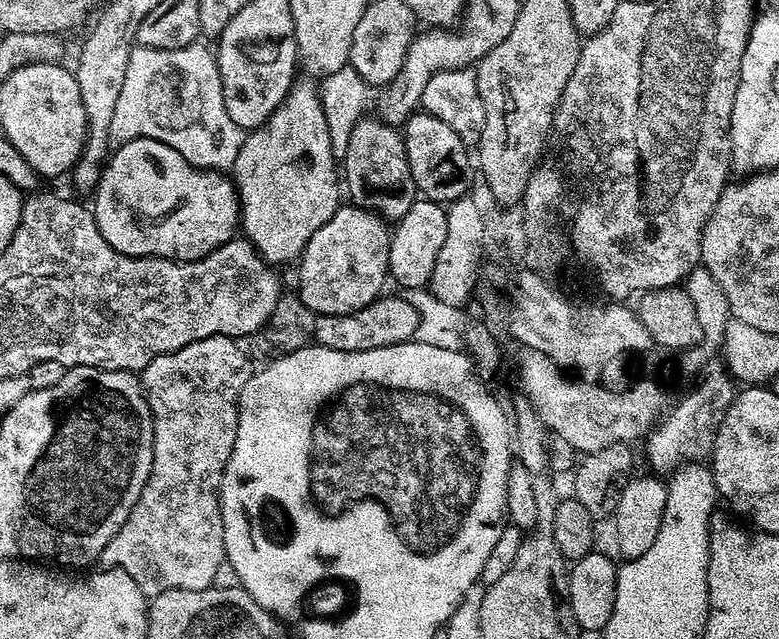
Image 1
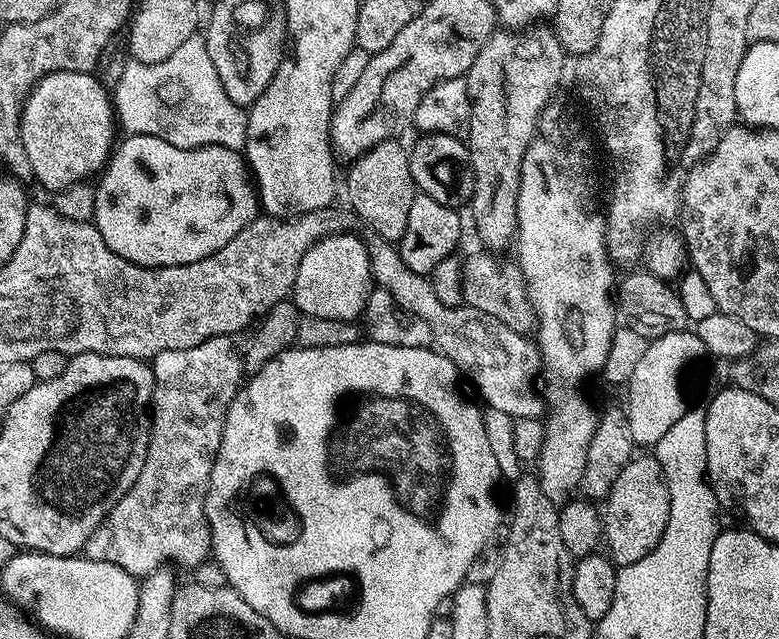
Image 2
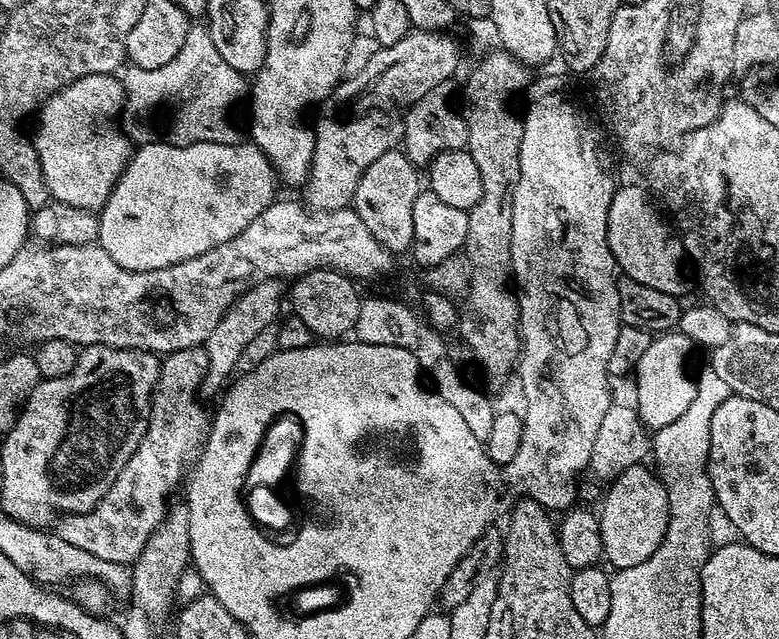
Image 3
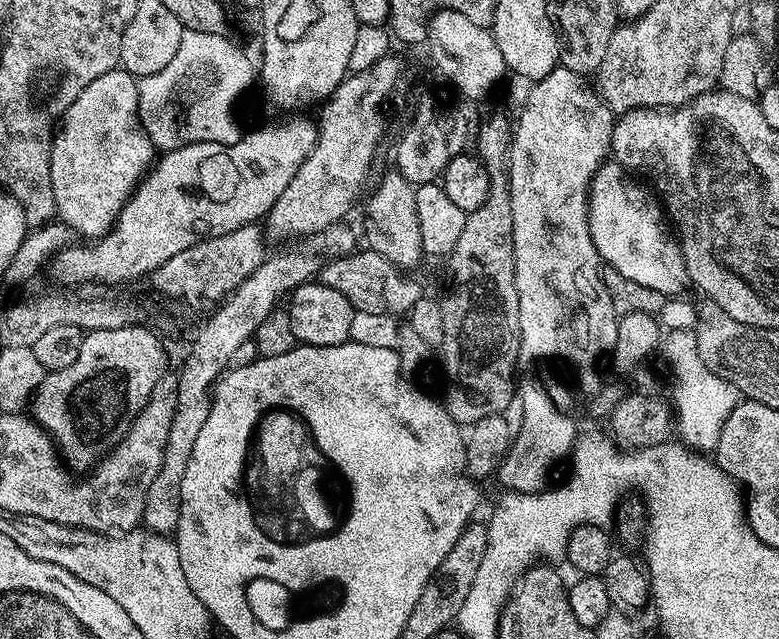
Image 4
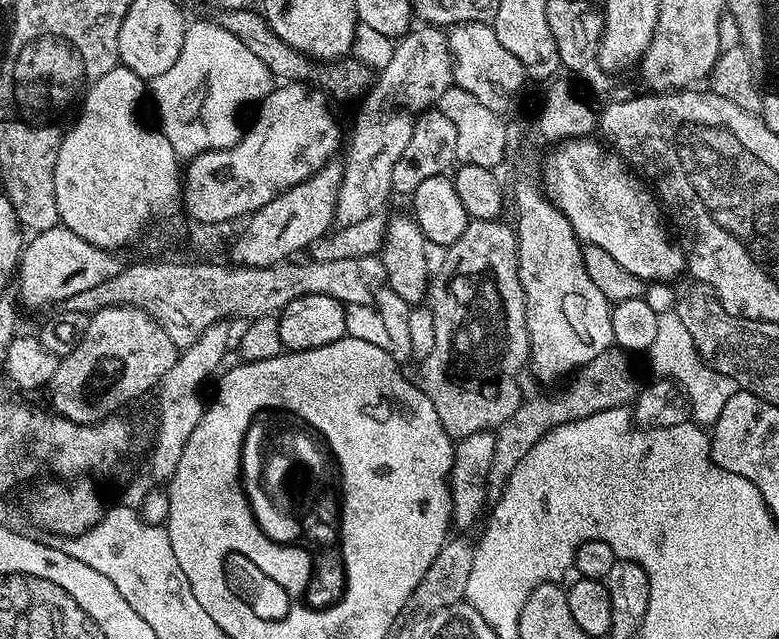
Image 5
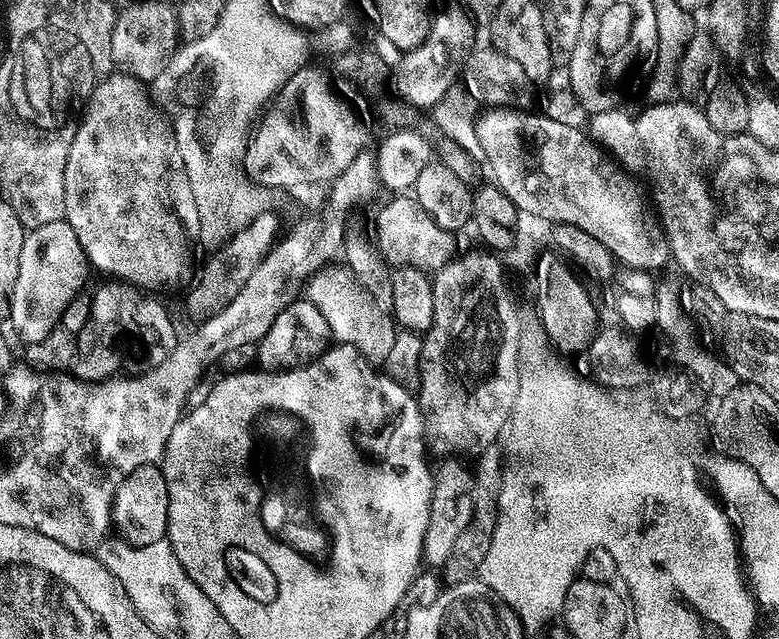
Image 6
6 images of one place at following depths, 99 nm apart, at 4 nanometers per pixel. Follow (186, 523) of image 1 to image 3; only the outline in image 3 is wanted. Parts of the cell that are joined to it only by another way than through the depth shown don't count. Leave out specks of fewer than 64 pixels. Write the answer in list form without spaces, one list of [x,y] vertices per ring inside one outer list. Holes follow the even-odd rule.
[[[203,346],[169,352],[163,357],[160,377],[152,392],[146,434],[142,442],[138,442],[138,450],[134,450],[130,462],[122,466],[118,478],[114,478],[114,484],[98,506],[89,512],[59,517],[54,528],[56,535],[70,542],[70,546],[78,546],[94,554],[94,558],[125,566],[135,563],[147,539],[154,534],[168,512],[168,505],[173,499],[172,491],[179,484],[181,487],[190,465],[208,439],[210,416],[204,413],[196,397],[202,392],[202,381],[207,370],[208,355]]]

